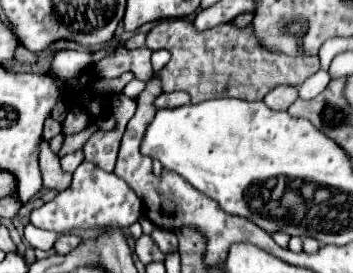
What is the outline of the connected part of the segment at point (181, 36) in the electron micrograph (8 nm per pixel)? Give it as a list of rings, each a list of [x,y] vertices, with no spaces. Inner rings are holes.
[[[164,20],[148,32],[146,46],[150,50],[166,48],[172,54],[170,62],[158,74],[162,92],[186,90],[192,96],[194,104],[210,98],[262,100],[280,84],[300,86],[320,68],[318,56],[286,56],[284,52],[272,52],[270,48],[262,46],[260,40],[254,36],[252,24],[238,28],[236,24],[226,22],[198,32],[186,20]]]

